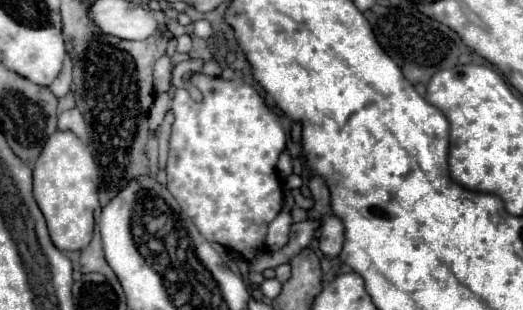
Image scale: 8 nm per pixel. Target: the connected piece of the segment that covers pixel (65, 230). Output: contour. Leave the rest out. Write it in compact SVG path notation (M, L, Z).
M60 129L58 133L54 133L54 137L50 137L50 141L46 141L46 149L42 149L34 165L34 199L46 217L52 243L60 251L84 249L90 243L94 229L94 209L98 207L98 169L94 165L94 157L86 141L74 137L74 133L70 131L60 131Z

